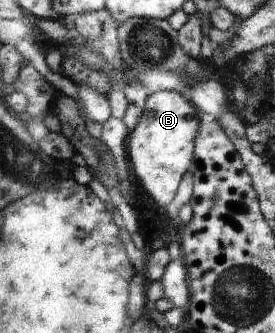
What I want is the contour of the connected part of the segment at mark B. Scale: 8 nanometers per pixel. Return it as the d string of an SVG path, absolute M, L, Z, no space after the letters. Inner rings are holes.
M157 90L146 99L143 115L128 138L128 157L133 163L137 183L160 208L171 203L189 163L194 161L193 141L197 143L199 129L197 111L181 92Z

